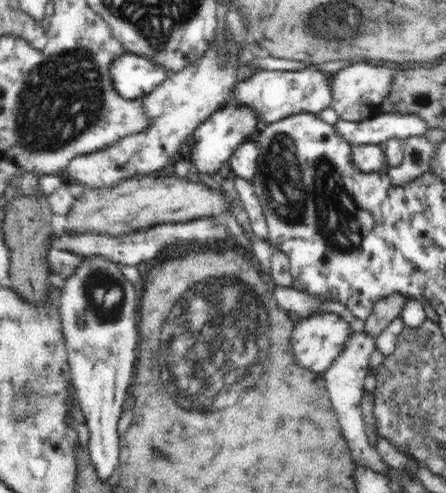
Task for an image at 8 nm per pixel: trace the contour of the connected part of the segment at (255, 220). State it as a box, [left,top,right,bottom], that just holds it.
[231,174,269,240]

